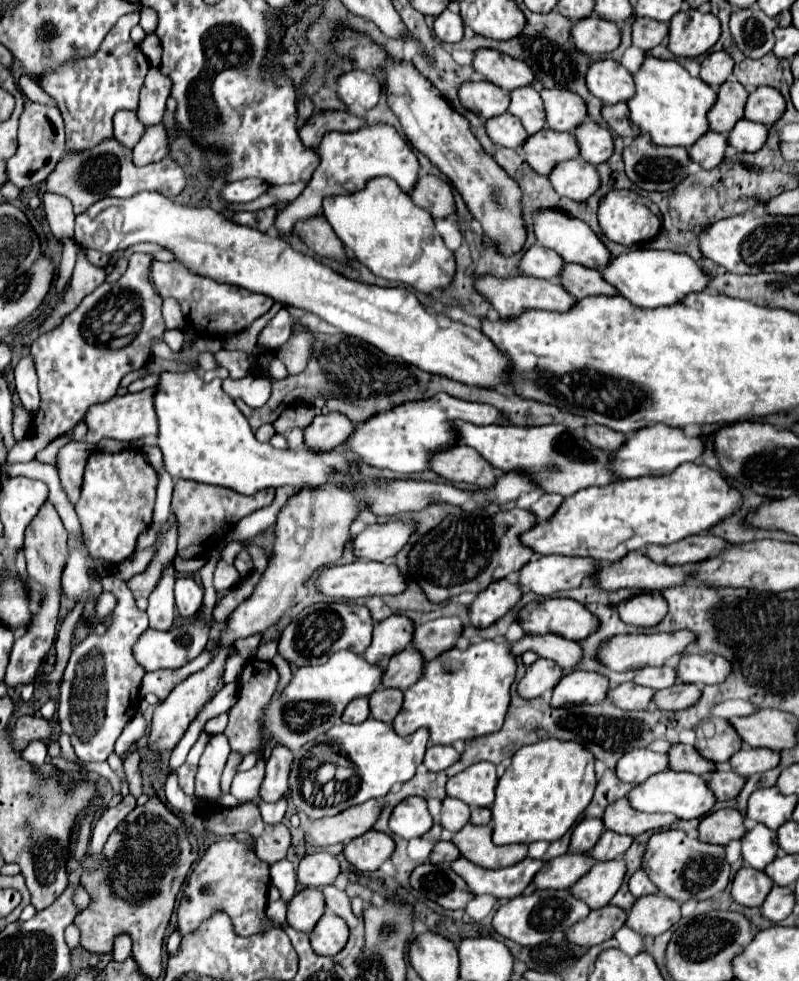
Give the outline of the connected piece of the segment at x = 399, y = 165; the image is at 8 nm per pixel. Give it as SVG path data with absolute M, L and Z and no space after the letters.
M375 122L375 124L365 124L357 132L328 132L323 136L323 140L339 140L339 142L319 142L313 150L319 156L319 168L313 172L309 184L301 192L301 196L291 202L275 220L275 228L279 232L293 232L295 220L305 220L309 216L315 216L321 208L323 194L333 194L335 192L347 192L345 184L353 182L355 190L363 188L369 178L375 176L389 176L393 178L403 192L411 192L419 178L419 162L411 146L399 136L399 132L391 124Z

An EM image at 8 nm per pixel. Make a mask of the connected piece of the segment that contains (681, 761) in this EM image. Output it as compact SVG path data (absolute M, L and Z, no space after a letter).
M673 744L667 752L669 756L669 768L677 772L693 772L697 776L705 776L715 768L713 762L707 762L705 758L699 758L699 752L695 752L693 746L685 744Z

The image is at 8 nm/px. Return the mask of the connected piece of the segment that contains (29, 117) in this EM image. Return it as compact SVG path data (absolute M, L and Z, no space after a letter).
M27 104L21 120L19 120L19 148L13 158L7 162L7 180L17 188L29 188L45 182L55 162L65 152L65 132L63 132L63 118L57 108L49 108L43 104Z

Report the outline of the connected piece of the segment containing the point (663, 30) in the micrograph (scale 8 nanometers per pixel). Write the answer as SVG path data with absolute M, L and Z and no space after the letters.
M635 18L633 22L633 46L641 48L641 50L651 50L653 46L661 44L661 40L667 36L669 32L669 24L653 20L653 18Z

